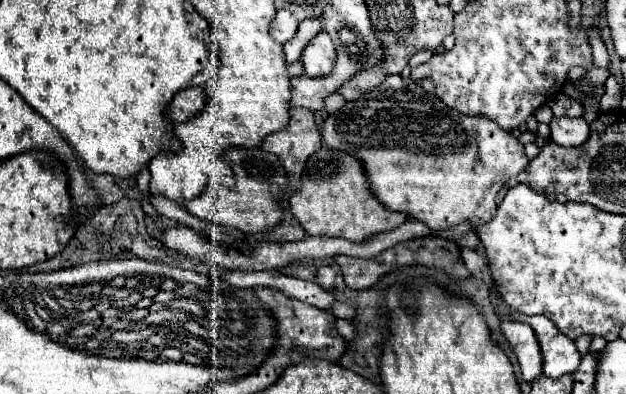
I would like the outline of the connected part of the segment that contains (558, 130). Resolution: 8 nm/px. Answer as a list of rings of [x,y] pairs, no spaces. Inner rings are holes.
[[[554,118],[550,122],[550,140],[556,142],[558,146],[568,146],[568,148],[578,148],[586,142],[590,136],[590,126],[584,118]]]

